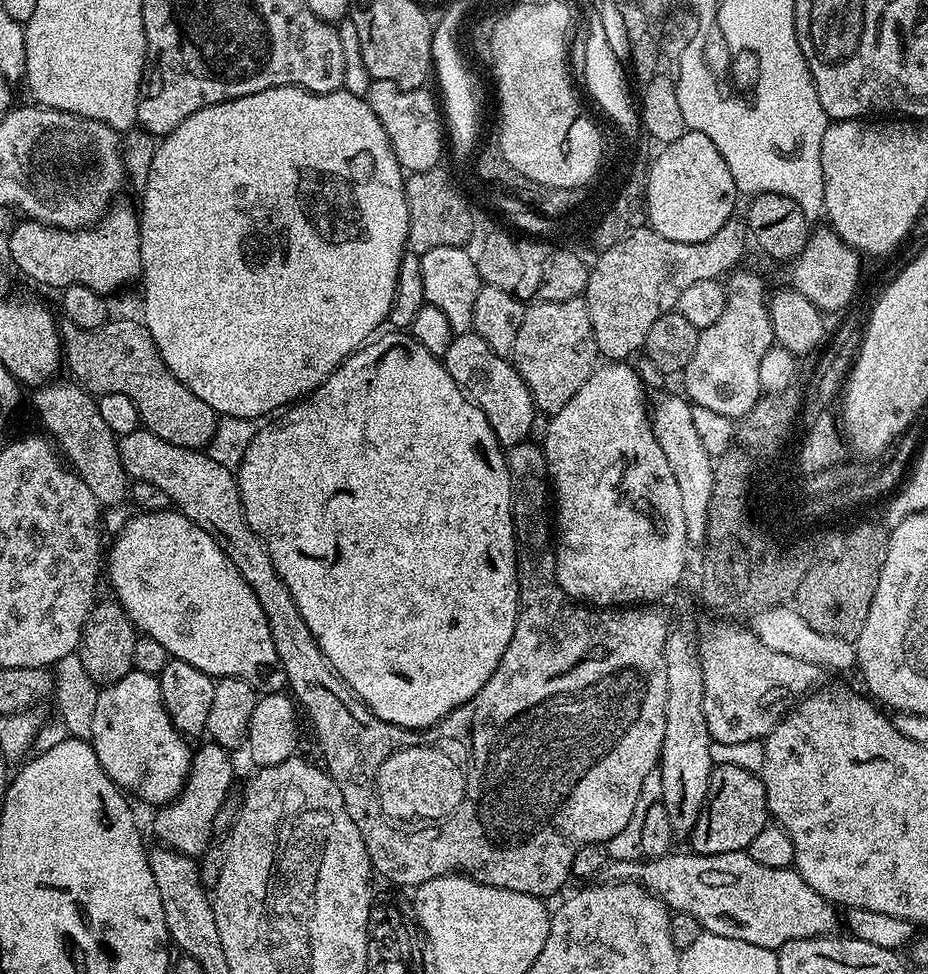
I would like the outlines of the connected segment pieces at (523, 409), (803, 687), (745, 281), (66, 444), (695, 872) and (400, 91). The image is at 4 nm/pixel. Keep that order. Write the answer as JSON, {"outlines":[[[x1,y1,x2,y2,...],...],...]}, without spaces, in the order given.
{"outlines":[[[470,331,453,335,450,350,442,359,450,378,486,414,486,422,490,422,501,446,509,449,529,439,528,431,538,417,538,409,522,374,518,374,509,357,499,356,482,342,477,332]],[[722,623,726,624,710,629,698,640,706,726,716,744,763,741,793,705,821,683,821,669,770,650,770,646,762,643,747,627,735,628,732,625,735,623]],[[733,271,727,277,726,310,722,310,722,318,718,318,714,326,700,329,694,358,690,358,682,373,683,395,695,407,714,410,714,414,722,414,734,422,747,416,760,400,762,389,758,382,758,366,762,366,766,350,774,346,764,284,754,273,740,271]],[[75,382,56,383,41,384,33,391,36,393,32,396,32,404,36,407,41,422,44,423,43,431,55,441,66,460,68,455,67,463,71,465,76,475,82,478,82,482,90,486,90,494,94,494,100,505,108,506,127,501,130,496,130,477,120,461,118,437,102,419,99,403,91,392,84,391]],[[691,850,678,852,659,856,656,860,644,858,640,861,611,861,602,873,603,879,608,882,639,882,673,913,693,915,704,932,713,932,722,938,738,938,738,942,750,942,750,946,777,950,792,939,814,939,837,931,838,912,832,901,822,898,822,894,814,891,792,868,762,866,754,862,747,851,709,856,698,856]],[[372,80,366,97,370,110,378,114,378,122,382,122,382,130,390,138,401,168,408,174,437,167,440,155,446,152,442,108,437,97,428,91,427,87,399,88,394,82]]]}

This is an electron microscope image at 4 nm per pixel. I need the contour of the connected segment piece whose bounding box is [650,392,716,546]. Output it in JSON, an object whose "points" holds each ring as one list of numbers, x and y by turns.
{"points":[[660,392,650,400,654,438,658,438,658,446,662,446,662,454,666,454,666,462,670,462,670,471,678,482,682,497,682,514,686,514,689,545,700,546,706,540,710,496,713,493,716,469,714,457,706,450,706,446,702,446,702,438,698,438,692,409,693,405,683,395,675,396,672,392]]}

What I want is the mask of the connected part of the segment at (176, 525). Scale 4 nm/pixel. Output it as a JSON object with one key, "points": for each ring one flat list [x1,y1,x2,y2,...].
{"points":[[179,510,141,511,136,515,140,516,126,521,124,529,117,534,112,549,109,552,107,549,106,576,107,579,108,576,112,579,112,588,116,591,114,600,124,608,137,633,154,638,154,642,162,642,162,646,166,646,169,657,182,662,190,662,190,666,202,670,207,676,213,678,240,676,243,680,248,680,250,686,256,689,257,693,283,693,286,688,286,681,282,670,282,662,278,658,278,650,274,650,274,638,270,634,270,626,266,620,266,614,262,610,262,602,258,602,258,598,254,596,254,590,250,590,246,578,242,578,238,566,234,566,234,562,230,562,230,558,222,550,222,546,218,546,218,542,214,542,214,538,210,538,210,534,206,534,206,530,202,530,202,526,190,522,190,518,186,518,183,512]]}

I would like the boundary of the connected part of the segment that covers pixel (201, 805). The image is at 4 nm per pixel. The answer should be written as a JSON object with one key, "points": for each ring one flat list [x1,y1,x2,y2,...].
{"points":[[205,742,192,754,192,765,188,771,188,780,171,804,159,809,156,820,168,824,168,836,171,847,178,852,199,858,211,842,212,823,220,808,225,807,228,791,232,788,232,760,229,749,220,744]]}

